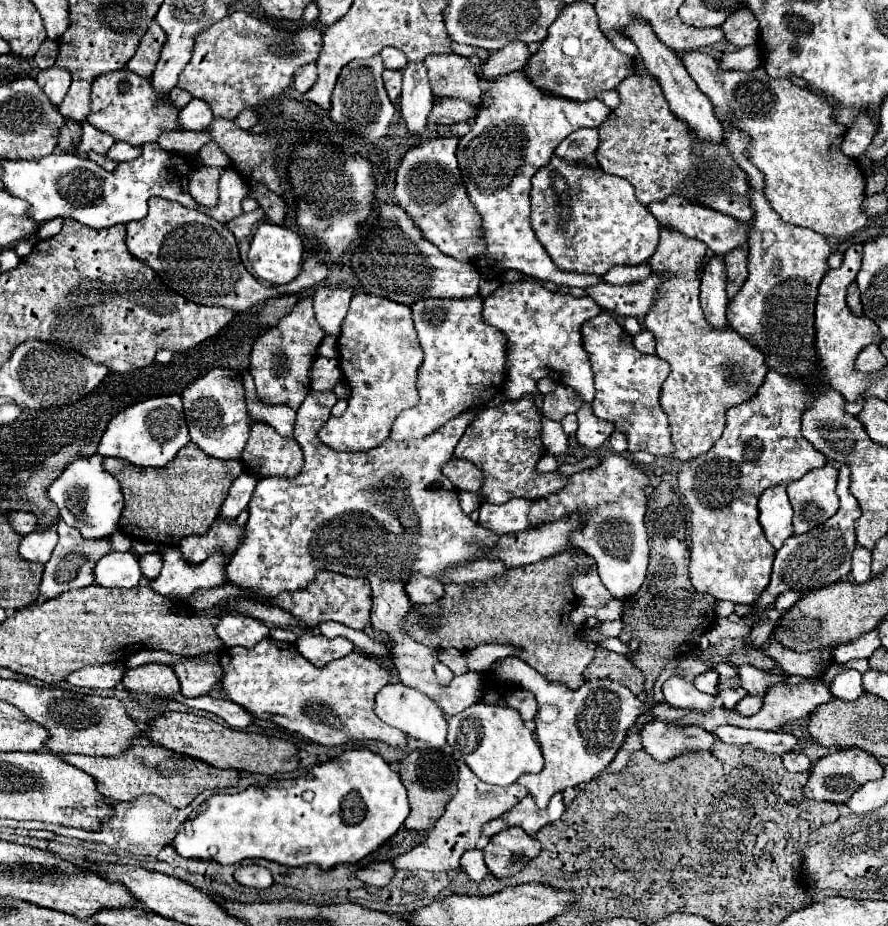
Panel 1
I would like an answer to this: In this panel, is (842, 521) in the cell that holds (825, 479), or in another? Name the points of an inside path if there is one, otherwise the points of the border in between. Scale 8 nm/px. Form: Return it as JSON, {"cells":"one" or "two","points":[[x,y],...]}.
{"cells":"two","points":[[793,535],[813,532],[816,527],[830,520],[837,513],[840,506],[840,500],[836,493],[838,470]]}

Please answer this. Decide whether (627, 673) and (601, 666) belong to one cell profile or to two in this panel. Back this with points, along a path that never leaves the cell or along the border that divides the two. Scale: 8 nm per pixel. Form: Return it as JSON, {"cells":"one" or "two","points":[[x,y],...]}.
{"cells":"one","points":[[614,669]]}

